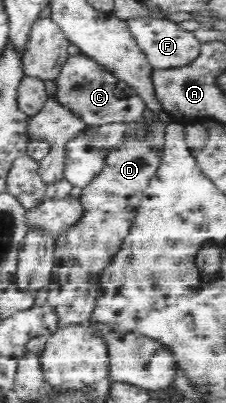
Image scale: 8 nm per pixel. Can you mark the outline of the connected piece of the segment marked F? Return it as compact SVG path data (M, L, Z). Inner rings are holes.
M166 17L161 19L138 18L128 21L130 32L133 33L137 44L142 48L154 70L184 66L194 61L200 53L201 43L197 40L195 33L185 31L180 24L168 20Z

